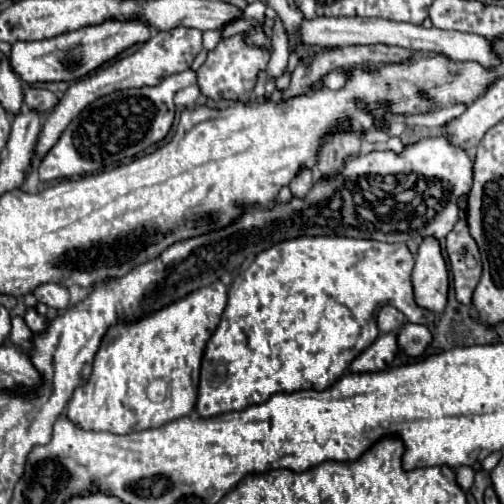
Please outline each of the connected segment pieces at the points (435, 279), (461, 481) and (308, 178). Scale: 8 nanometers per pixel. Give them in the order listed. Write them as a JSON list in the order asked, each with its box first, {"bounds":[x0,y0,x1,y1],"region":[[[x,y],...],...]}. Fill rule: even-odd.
[{"bounds":[413,239,447,315],"region":[[[425,239],[419,247],[413,269],[415,303],[435,315],[443,315],[447,305],[447,287],[447,265],[441,257],[439,243],[435,239]]]},{"bounds":[455,467,475,491],"region":[[[459,467],[455,473],[457,473],[457,485],[459,485],[463,491],[469,491],[471,485],[473,485],[475,471],[473,471],[471,467]]]},{"bounds":[291,167,313,197],"region":[[[301,167],[301,171],[297,173],[297,177],[291,181],[291,191],[297,195],[297,197],[305,197],[309,187],[311,187],[311,181],[313,181],[313,173],[309,167]]]}]

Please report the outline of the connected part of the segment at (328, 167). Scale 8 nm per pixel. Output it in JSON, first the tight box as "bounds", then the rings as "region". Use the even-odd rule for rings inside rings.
{"bounds":[317,129,361,175],"region":[[[353,129],[329,131],[319,145],[319,161],[317,161],[319,173],[321,175],[335,173],[335,169],[343,165],[343,157],[359,153],[359,147],[361,147],[361,137],[357,131]]]}

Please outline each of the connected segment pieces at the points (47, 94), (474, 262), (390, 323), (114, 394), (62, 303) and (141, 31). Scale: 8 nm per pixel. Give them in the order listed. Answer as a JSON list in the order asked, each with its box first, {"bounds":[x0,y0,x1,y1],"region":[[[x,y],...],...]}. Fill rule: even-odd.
[{"bounds":[23,87,57,113],"region":[[[25,87],[23,95],[25,95],[25,105],[29,109],[43,109],[43,113],[47,113],[57,103],[57,95],[51,93],[51,91],[47,91],[47,89]]]},{"bounds":[447,219,481,301],"region":[[[459,219],[447,235],[447,255],[455,279],[457,301],[471,301],[473,289],[481,279],[481,253],[465,219]]]},{"bounds":[377,305,405,333],"region":[[[385,305],[385,307],[381,307],[381,311],[377,315],[377,323],[379,323],[381,333],[391,333],[391,331],[397,331],[405,323],[405,315],[399,309],[395,309],[393,305]]]},{"bounds":[67,281,227,435],"region":[[[215,281],[137,323],[119,323],[111,327],[95,355],[89,383],[77,387],[67,405],[67,419],[83,431],[127,435],[135,429],[157,429],[169,421],[191,415],[197,403],[205,345],[221,321],[225,303],[227,287]],[[155,379],[163,379],[169,385],[169,397],[163,403],[155,403],[147,397],[147,385]]]},{"bounds":[33,283,69,311],"region":[[[55,283],[39,285],[39,289],[35,289],[33,295],[37,297],[37,301],[41,301],[47,307],[57,309],[57,311],[63,311],[69,305],[69,291],[61,285],[55,285]]]},{"bounds":[11,21,149,83],"region":[[[107,21],[95,27],[83,27],[43,41],[17,41],[11,51],[11,67],[25,83],[37,81],[75,81],[105,63],[107,53],[123,51],[133,43],[145,43],[149,27],[143,21]]]}]

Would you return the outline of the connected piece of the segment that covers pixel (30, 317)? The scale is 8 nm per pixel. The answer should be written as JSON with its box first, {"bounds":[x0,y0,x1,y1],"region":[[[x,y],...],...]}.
{"bounds":[23,307,47,333],"region":[[[33,307],[27,309],[27,313],[25,313],[23,319],[25,319],[27,327],[29,327],[31,331],[35,331],[35,333],[41,333],[41,331],[43,331],[43,325],[47,323],[47,315],[39,315]]]}

